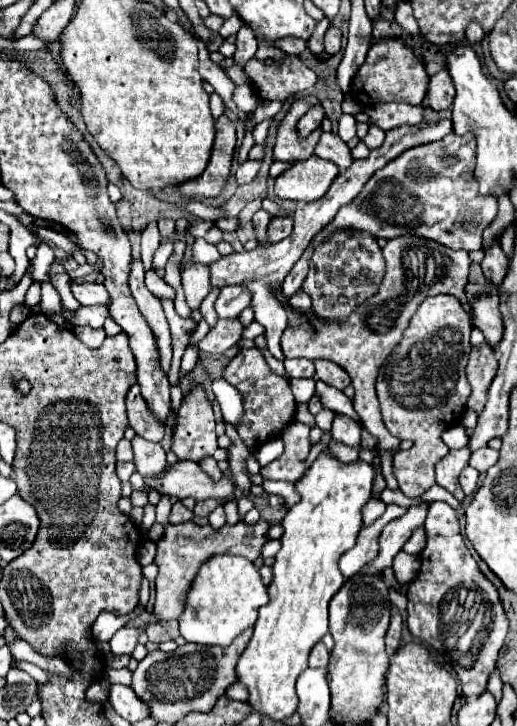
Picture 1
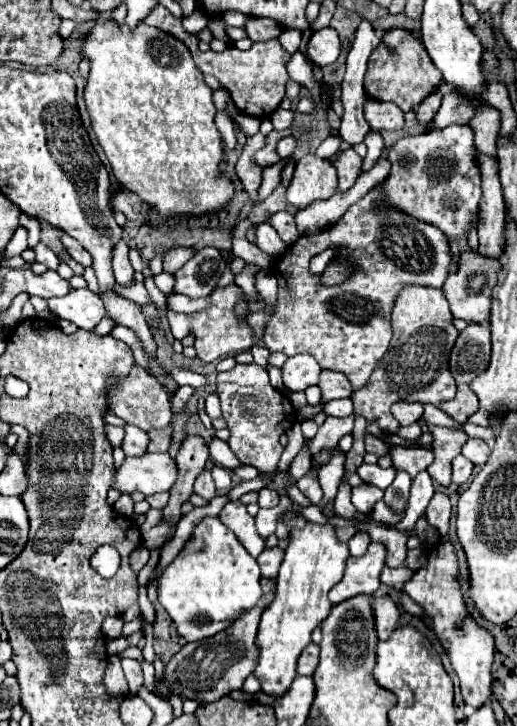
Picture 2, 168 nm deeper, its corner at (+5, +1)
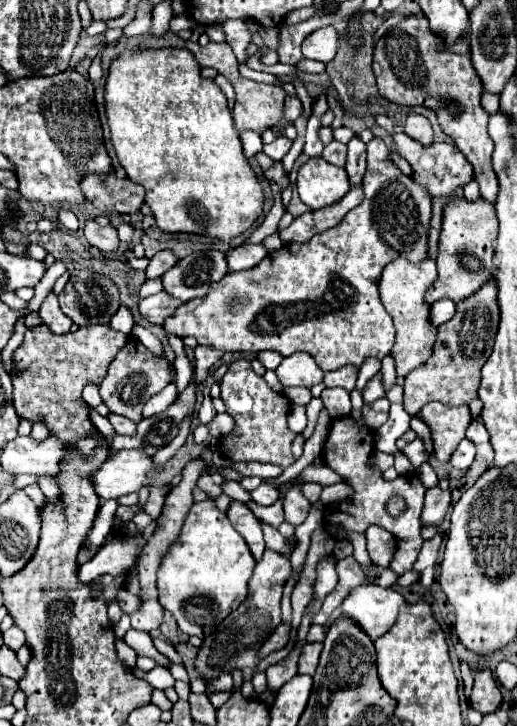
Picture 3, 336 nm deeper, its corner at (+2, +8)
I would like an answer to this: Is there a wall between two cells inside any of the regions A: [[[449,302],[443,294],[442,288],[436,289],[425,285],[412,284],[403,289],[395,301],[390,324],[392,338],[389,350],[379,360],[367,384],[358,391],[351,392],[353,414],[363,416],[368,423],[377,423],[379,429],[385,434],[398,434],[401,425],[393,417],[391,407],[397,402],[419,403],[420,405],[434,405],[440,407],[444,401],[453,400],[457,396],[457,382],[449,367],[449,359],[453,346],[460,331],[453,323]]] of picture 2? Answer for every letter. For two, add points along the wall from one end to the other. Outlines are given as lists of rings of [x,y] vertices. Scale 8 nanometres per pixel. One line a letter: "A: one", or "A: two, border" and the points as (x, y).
A: one

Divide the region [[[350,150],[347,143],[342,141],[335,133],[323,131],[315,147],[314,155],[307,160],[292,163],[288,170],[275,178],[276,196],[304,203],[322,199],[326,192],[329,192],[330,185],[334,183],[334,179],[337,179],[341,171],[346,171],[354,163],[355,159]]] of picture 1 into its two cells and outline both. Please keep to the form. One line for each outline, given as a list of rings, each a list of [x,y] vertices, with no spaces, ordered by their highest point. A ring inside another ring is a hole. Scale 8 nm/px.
[[[323,131],[315,147],[314,155],[323,158],[323,160],[329,160],[336,164],[341,171],[346,171],[355,160],[350,150],[347,143],[335,133]]]
[[[315,155],[291,165],[275,178],[275,194],[278,198],[304,203],[322,199],[341,173],[336,164]]]

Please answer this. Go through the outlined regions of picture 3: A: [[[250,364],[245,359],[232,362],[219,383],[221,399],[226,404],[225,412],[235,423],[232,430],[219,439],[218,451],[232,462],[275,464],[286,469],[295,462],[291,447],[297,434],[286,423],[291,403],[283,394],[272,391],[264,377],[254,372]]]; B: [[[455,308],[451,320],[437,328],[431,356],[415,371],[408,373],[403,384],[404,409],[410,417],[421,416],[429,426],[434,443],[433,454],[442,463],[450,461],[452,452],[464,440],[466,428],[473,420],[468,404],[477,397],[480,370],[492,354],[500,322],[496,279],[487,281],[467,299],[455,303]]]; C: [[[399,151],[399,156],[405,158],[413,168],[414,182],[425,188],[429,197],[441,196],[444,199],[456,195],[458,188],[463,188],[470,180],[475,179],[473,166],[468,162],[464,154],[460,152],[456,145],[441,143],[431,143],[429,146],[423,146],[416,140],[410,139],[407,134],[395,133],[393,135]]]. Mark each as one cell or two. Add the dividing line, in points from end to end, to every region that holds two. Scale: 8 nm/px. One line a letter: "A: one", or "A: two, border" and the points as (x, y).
A: one
B: two, border (467, 405), (463, 403), (452, 405), (434, 400), (427, 403), (420, 410), (419, 414)
C: one

